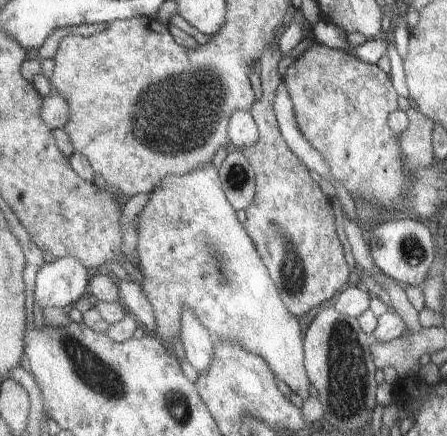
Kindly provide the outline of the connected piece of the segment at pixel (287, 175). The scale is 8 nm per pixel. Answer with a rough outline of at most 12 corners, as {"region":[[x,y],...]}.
{"region":[[281,50],[258,67],[257,194],[244,226],[286,307],[347,288],[331,199],[284,140]]}

